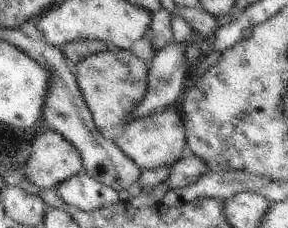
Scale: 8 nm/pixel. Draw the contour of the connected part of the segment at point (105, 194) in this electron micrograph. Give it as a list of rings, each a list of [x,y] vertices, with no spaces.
[[[83,171],[59,183],[56,191],[67,205],[85,212],[96,211],[120,201],[117,191]]]

